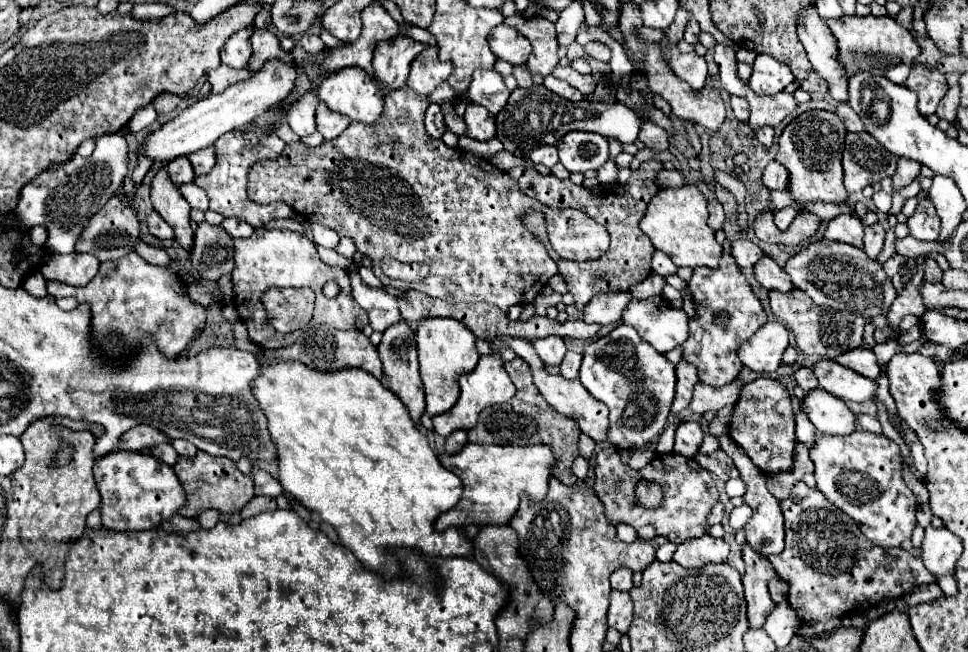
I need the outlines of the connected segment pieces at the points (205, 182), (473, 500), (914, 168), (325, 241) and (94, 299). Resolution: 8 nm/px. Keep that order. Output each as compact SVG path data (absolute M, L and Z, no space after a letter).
M230 131L226 135L222 135L216 143L216 167L214 171L210 171L208 175L204 177L198 177L194 183L198 187L202 187L208 197L210 197L210 209L224 215L224 217L238 217L238 219L244 219L246 223L250 223L254 229L258 227L264 227L268 221L274 221L274 219L296 219L300 221L298 213L288 207L286 203L276 203L276 205L258 205L254 201L248 199L246 195L246 183L248 183L248 171L250 167L256 163L256 161L264 161L264 159L276 159L282 155L286 143L282 139L278 139L276 135L262 135L262 139L258 141L256 147L246 147L244 143L244 133L242 131Z
M466 443L458 455L438 455L440 463L456 473L464 483L464 493L452 511L436 519L436 529L466 527L466 525L508 525L518 513L520 495L526 493L528 501L538 503L548 493L548 479L554 469L554 451L550 445L538 443L530 447L510 447L510 445L476 445Z
M900 157L900 159L898 159L898 169L896 169L894 177L892 177L892 181L894 181L894 191L896 191L896 189L900 189L900 187L910 185L910 183L912 183L912 179L920 173L920 167L922 167L922 165L920 165L918 161Z
M310 223L312 227L312 237L314 237L314 243L322 245L322 247L328 247L328 249L336 249L338 247L338 241L340 237L328 229L328 227L322 227L320 223Z
M130 253L126 259L104 261L96 277L86 287L70 287L48 281L52 297L76 297L78 303L90 303L94 345L108 357L122 361L140 343L144 333L152 333L164 355L176 357L204 327L206 309L190 301L186 285L176 279L170 269L160 269L146 263L140 255Z

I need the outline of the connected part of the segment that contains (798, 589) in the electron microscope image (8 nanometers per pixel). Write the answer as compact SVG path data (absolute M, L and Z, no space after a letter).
M804 481L796 483L792 489L792 495L784 499L782 503L784 523L786 523L786 547L778 557L768 557L774 565L780 579L784 579L790 585L788 591L788 603L796 611L798 619L802 621L800 635L822 635L836 627L840 627L840 617L846 613L858 613L864 611L870 605L876 605L880 601L888 599L900 599L904 595L910 595L914 587L934 583L934 575L924 567L922 553L918 549L904 551L902 547L894 549L880 549L874 547L860 531L860 527L838 507L834 507L818 489L810 489Z

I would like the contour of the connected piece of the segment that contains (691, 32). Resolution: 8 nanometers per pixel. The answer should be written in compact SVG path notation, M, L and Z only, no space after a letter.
M690 19L688 25L686 25L686 31L684 31L684 39L686 39L690 45L698 45L698 35L700 35L698 21L696 21L696 19Z

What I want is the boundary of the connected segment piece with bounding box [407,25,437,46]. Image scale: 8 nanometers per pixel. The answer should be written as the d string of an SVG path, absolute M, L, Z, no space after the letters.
M411 25L408 29L407 35L415 41L426 43L427 45L434 46L437 44L436 39L430 34L428 29L420 28L415 25Z

